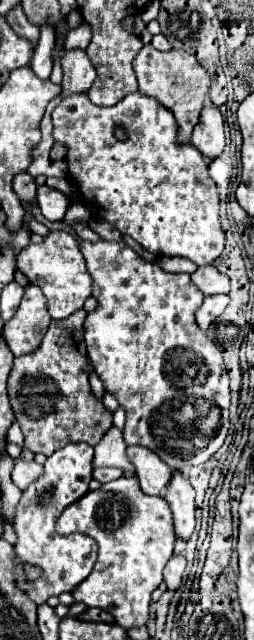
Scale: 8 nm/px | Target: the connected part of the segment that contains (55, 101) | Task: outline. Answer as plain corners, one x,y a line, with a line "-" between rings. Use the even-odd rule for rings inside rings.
61,95
56,96
50,101
49,107
40,124
41,141
32,150
32,162
27,172
34,178
39,175
46,177
65,177
67,175
67,163
65,160
50,161
49,153
54,145
51,135
53,124
51,114
55,107
62,101

